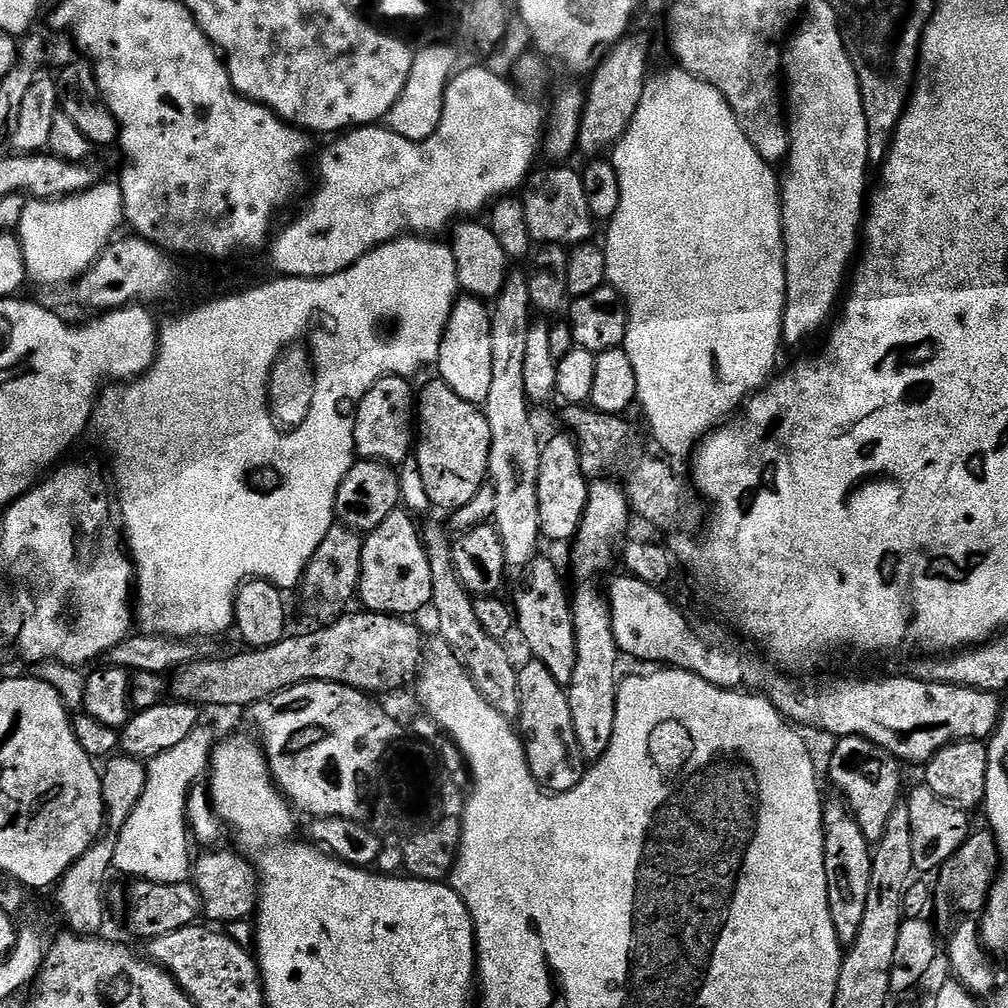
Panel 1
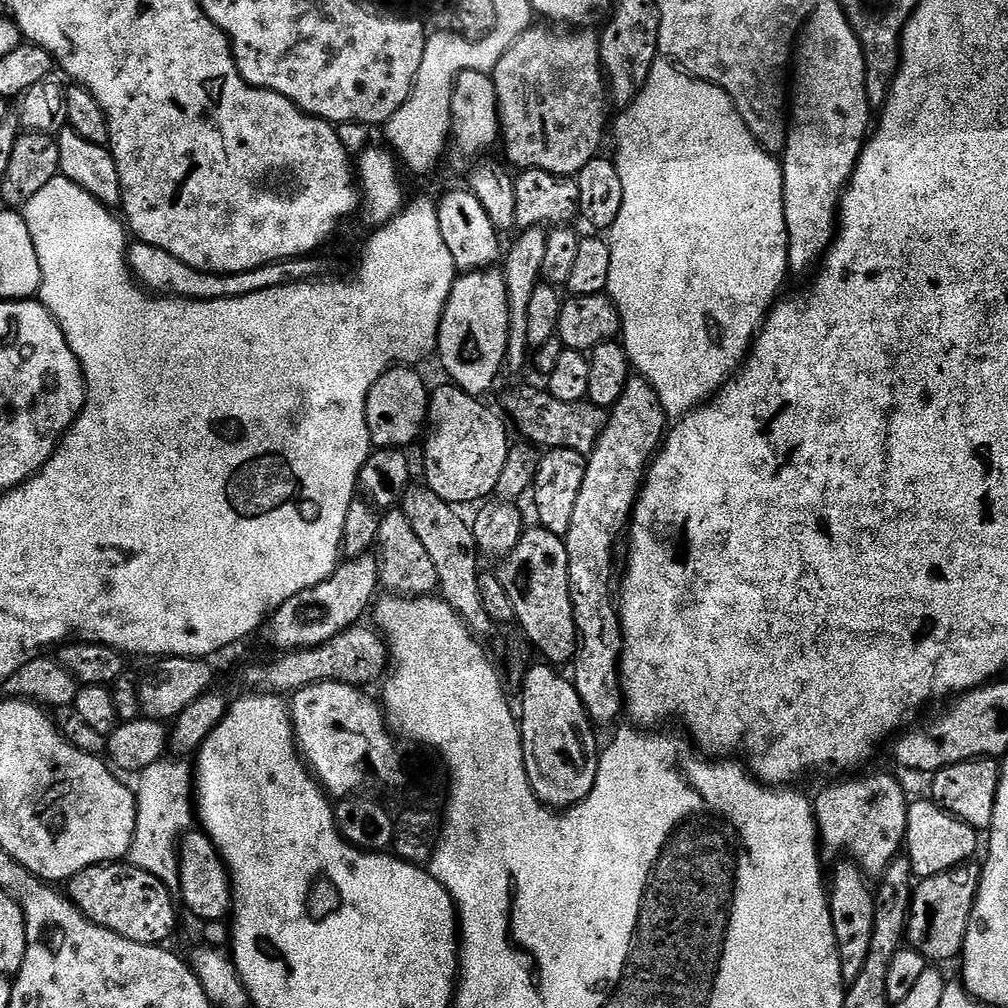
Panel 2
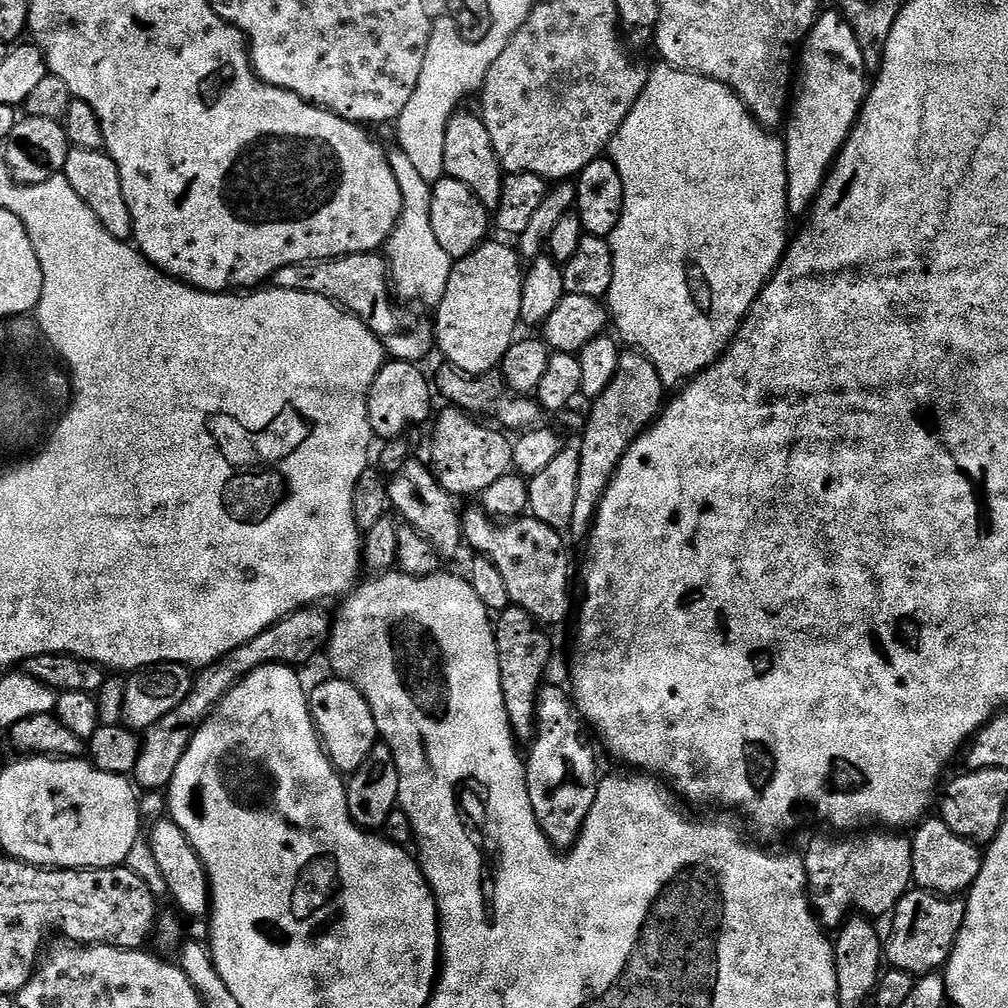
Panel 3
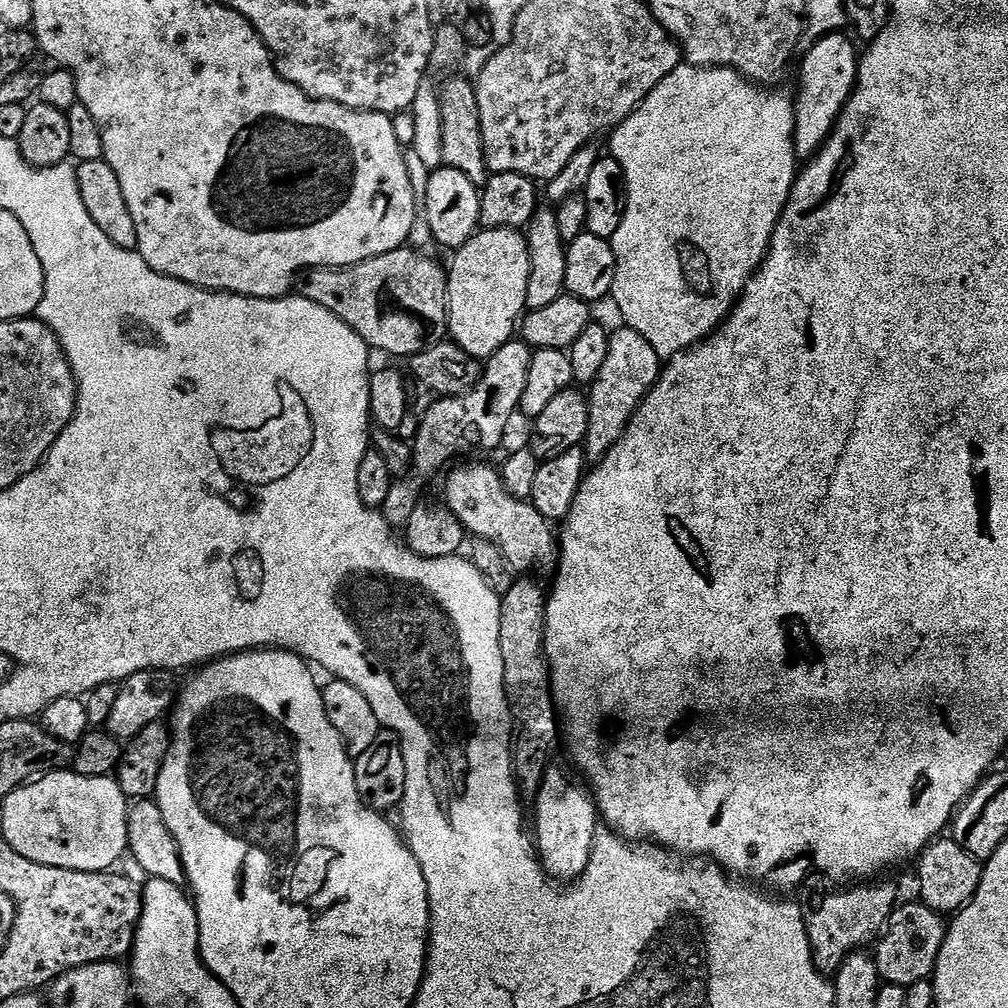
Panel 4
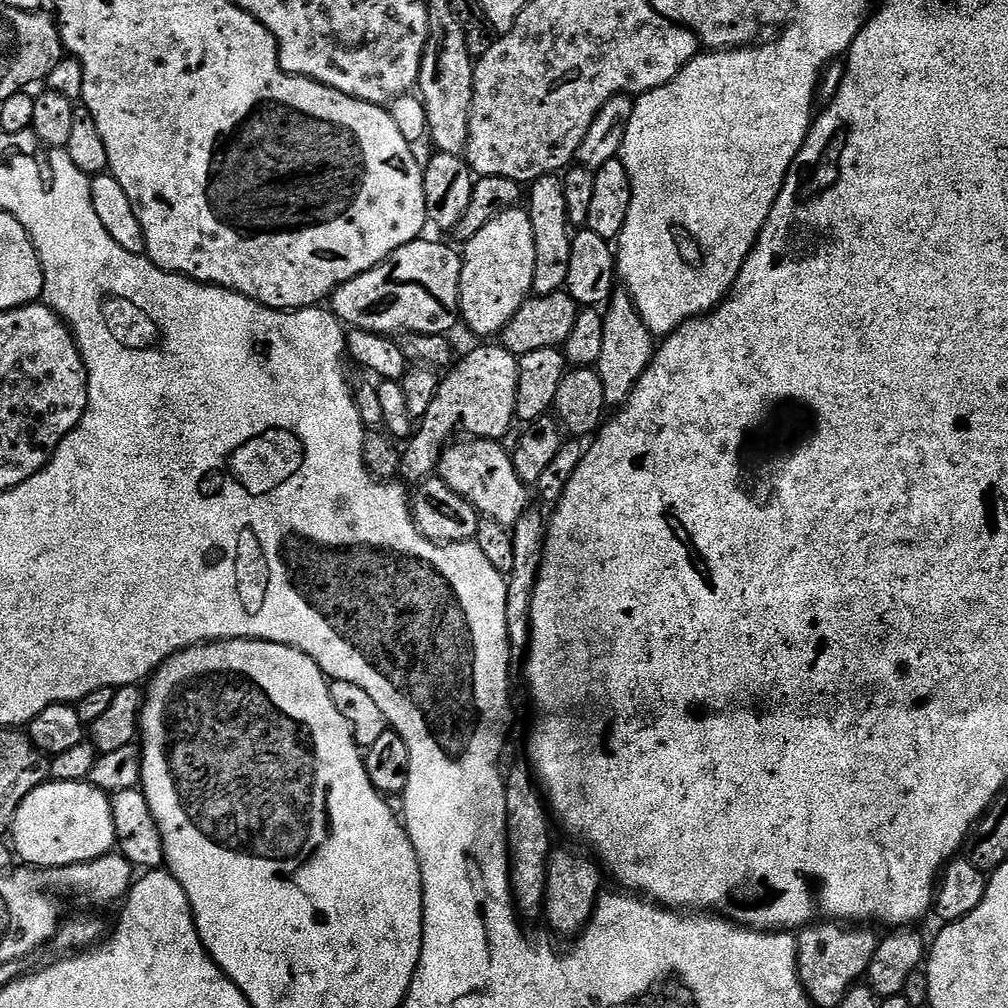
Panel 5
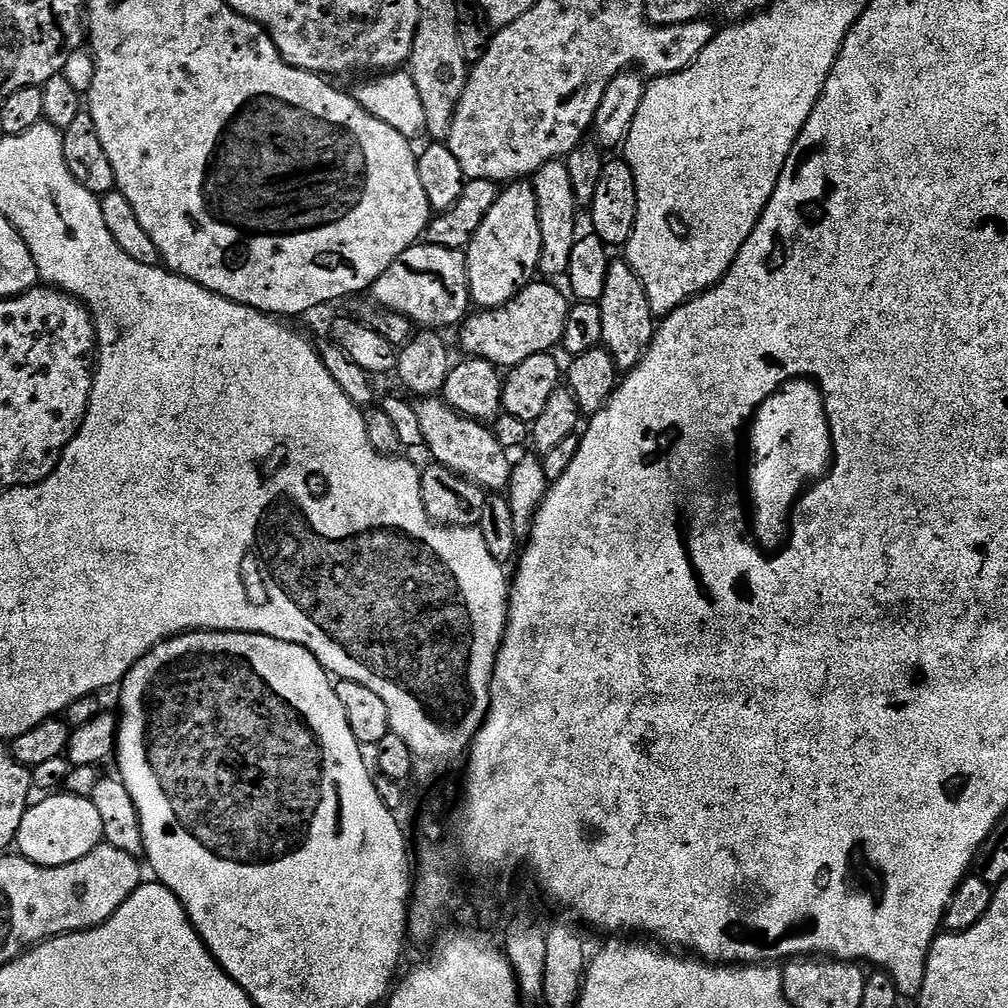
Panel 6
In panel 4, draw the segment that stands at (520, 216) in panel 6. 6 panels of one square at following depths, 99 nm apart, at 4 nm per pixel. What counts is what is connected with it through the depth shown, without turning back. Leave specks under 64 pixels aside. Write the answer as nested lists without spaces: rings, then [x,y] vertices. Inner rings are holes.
[[[485,228],[477,231],[462,247],[455,249],[448,273],[448,336],[452,343],[462,346],[474,360],[487,361],[501,346],[513,339],[515,330],[525,315],[526,286],[530,286],[530,250],[528,237],[514,228]]]

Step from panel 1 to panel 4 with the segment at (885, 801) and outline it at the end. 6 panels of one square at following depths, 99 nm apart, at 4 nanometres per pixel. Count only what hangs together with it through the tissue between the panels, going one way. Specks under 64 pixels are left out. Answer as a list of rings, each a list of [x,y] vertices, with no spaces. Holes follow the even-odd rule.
[[[888,878],[841,887],[844,888],[841,892],[822,897],[820,904],[805,911],[806,934],[810,938],[814,966],[819,972],[835,974],[851,952],[867,949],[885,931],[889,918],[898,907],[898,899],[895,886],[884,879]]]

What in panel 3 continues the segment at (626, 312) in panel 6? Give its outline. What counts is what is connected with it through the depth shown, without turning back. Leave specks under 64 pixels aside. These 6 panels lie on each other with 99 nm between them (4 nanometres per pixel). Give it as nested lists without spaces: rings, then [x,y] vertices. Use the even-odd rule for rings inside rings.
[[[639,350],[621,351],[618,372],[614,382],[602,390],[602,394],[591,401],[592,413],[584,424],[584,437],[578,441],[580,465],[578,466],[578,495],[574,502],[574,518],[571,535],[587,537],[600,499],[606,494],[612,476],[618,470],[626,450],[660,415],[666,403],[666,385],[658,378],[654,362],[643,356]]]

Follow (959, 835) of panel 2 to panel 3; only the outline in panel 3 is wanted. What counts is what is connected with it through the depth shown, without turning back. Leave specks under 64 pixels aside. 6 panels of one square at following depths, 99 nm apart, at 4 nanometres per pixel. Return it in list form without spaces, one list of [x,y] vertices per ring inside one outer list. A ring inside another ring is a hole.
[[[939,818],[925,819],[916,830],[917,832],[911,833],[910,836],[912,841],[912,884],[919,891],[935,892],[937,896],[945,898],[956,898],[961,894],[967,893],[982,870],[984,852],[977,845],[973,844],[971,840],[954,834],[954,830],[950,830],[950,826],[946,826],[946,822]]]

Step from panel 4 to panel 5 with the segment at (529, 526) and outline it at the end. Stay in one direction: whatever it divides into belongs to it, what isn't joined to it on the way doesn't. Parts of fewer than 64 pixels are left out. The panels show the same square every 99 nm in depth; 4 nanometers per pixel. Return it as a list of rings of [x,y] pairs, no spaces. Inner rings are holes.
[[[479,438],[461,440],[464,440],[461,444],[449,443],[448,447],[444,449],[444,453],[440,455],[438,465],[440,480],[446,482],[446,486],[450,486],[450,490],[454,490],[454,494],[466,498],[466,502],[470,502],[470,506],[474,506],[483,519],[498,522],[502,527],[510,530],[518,522],[518,518],[522,518],[522,514],[530,507],[530,500],[528,500],[530,488],[518,478],[518,472],[514,470],[512,452],[504,449],[503,443],[494,440]]]

